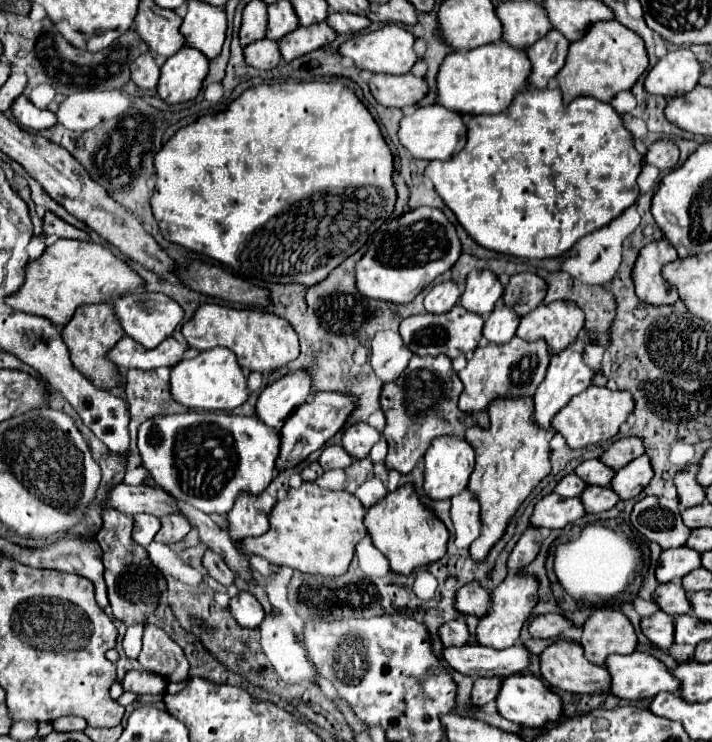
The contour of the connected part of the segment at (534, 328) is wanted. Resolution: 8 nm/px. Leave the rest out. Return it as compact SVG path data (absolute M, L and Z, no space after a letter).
M557 300L551 304L541 304L533 312L521 318L517 336L525 342L545 340L549 354L559 354L577 342L583 332L585 316L575 302Z

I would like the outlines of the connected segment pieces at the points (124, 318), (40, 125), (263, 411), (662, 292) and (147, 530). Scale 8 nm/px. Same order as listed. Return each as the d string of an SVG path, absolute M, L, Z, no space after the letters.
M147 290L141 294L127 294L127 296L121 296L119 300L115 300L115 312L117 312L117 318L119 318L125 334L131 336L133 340L137 340L145 348L155 348L161 342L161 338L163 340L169 338L173 334L173 330L185 318L185 310L173 298L169 298L161 292L147 292Z
M19 96L19 98L13 102L11 112L13 112L13 116L17 118L17 122L19 122L21 126L31 128L31 130L47 130L49 126L55 126L55 124L57 124L55 112L51 112L51 110L41 110L41 108L33 106L27 96Z
M293 372L269 384L259 394L257 408L255 408L257 418L269 428L281 430L281 426L285 424L285 418L289 418L289 414L297 406L301 406L311 394L309 384L311 384L311 376L307 372Z
M665 238L647 244L639 252L633 268L633 284L641 302L649 302L653 306L677 302L677 294L661 276L661 268L673 260L677 260L677 252Z
M139 514L135 520L135 528L133 528L133 540L141 546L149 546L155 538L155 534L159 532L159 518L149 516L149 514Z

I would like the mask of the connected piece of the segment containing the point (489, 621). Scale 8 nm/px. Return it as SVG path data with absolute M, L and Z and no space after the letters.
M509 574L493 592L491 592L491 600L493 600L493 608L489 610L487 616L481 618L479 628L477 628L477 640L483 646L491 646L491 648L509 648L513 644L517 644L519 640L519 632L523 628L523 624L529 620L531 610L537 606L537 590L539 590L539 582L535 576L527 576L527 574Z

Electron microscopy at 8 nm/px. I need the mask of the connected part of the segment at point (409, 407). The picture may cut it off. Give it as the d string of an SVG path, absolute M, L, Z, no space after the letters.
M413 356L409 366L395 382L383 384L381 408L387 418L383 436L389 444L385 466L389 470L397 470L399 474L409 474L437 436L449 434L461 438L465 430L471 426L489 428L487 412L465 414L457 408L457 400L461 392L463 392L463 384L451 366L451 360L445 356L437 356L437 358Z

